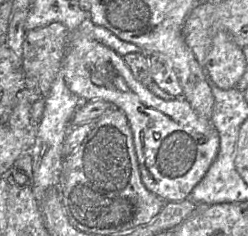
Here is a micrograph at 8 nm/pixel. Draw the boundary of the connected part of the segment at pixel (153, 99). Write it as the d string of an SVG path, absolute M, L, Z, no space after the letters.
M78 30L71 32L61 70L67 87L82 102L101 99L125 114L133 134L141 179L149 191L165 202L190 198L192 189L204 177L219 150L219 134L211 121L200 118L182 96L172 100L157 97L147 86L134 78L123 57L111 48L83 35Z

